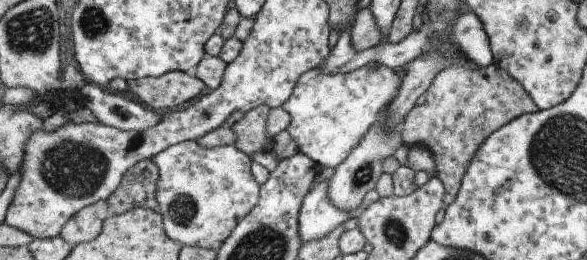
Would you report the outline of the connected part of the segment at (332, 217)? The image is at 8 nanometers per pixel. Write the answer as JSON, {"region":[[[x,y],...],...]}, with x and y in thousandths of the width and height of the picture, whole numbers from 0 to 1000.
{"region":[[[559,696],[530,715],[521,738],[504,831],[504,877],[516,938],[555,912],[586,850],[569,792],[560,785],[555,758]]]}

